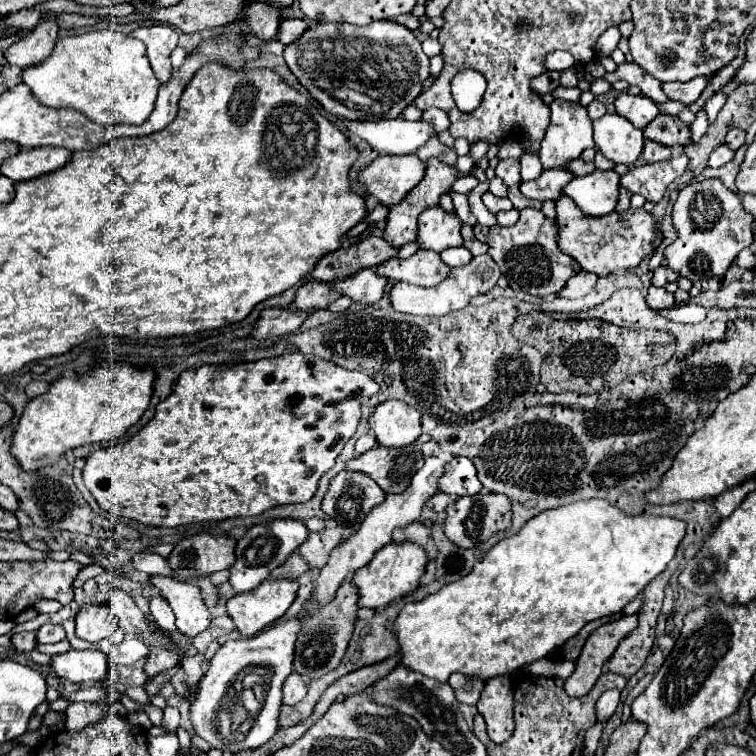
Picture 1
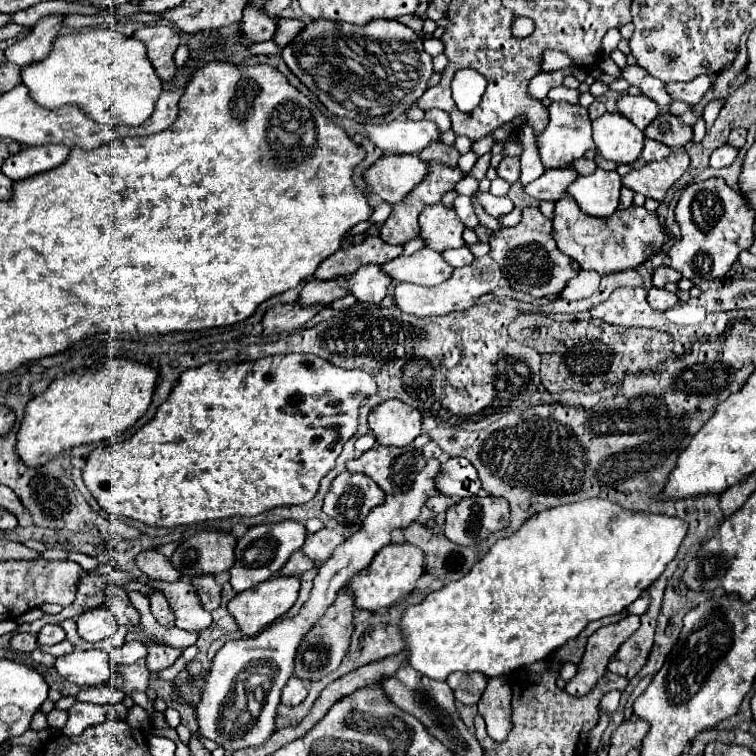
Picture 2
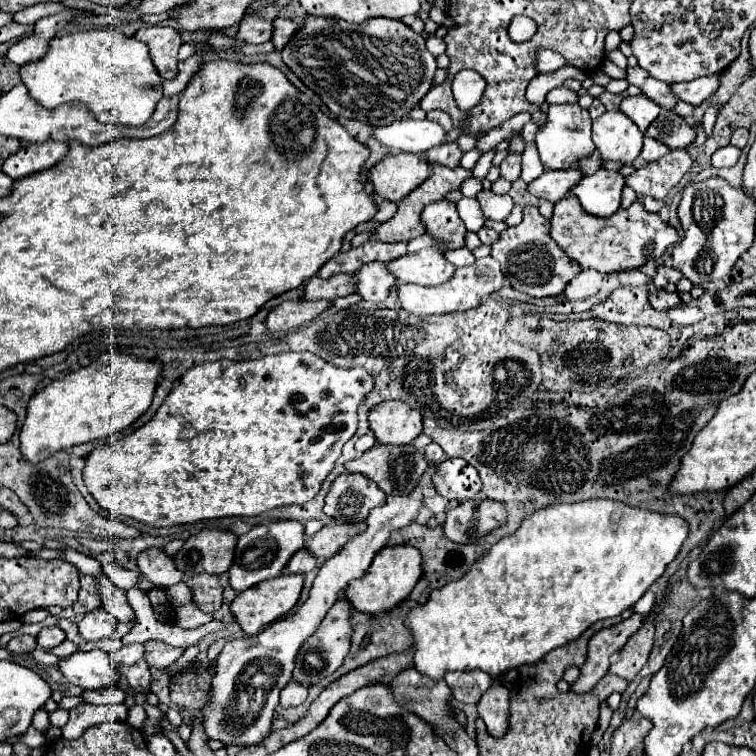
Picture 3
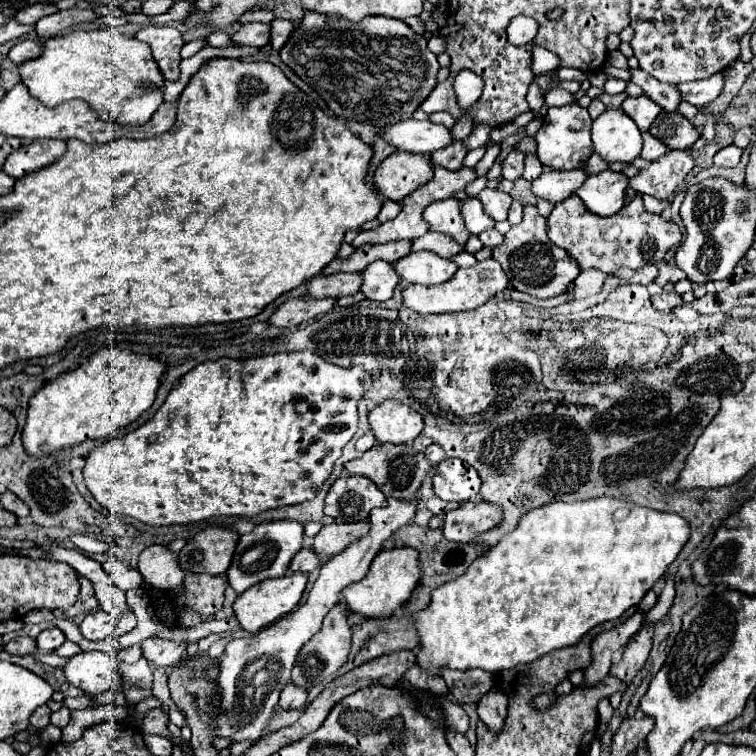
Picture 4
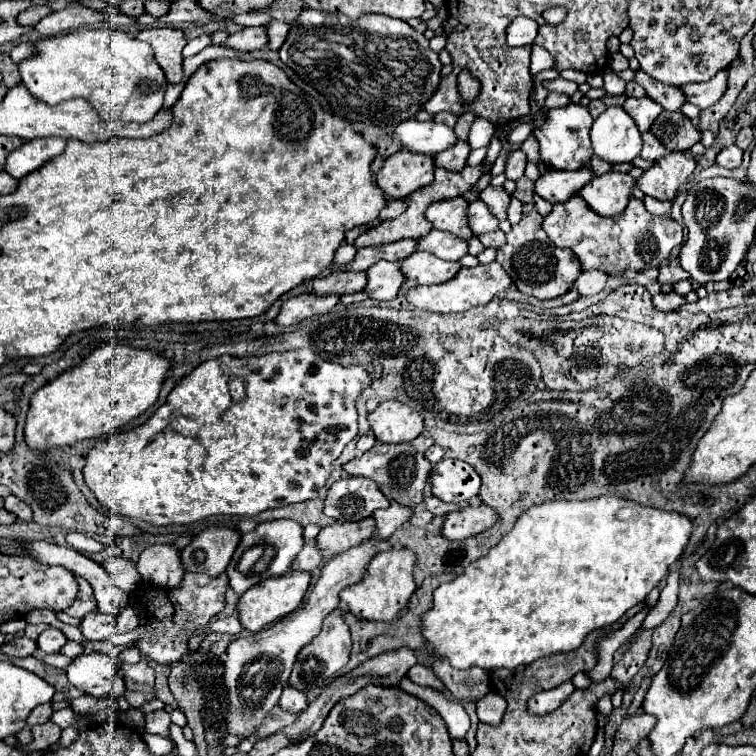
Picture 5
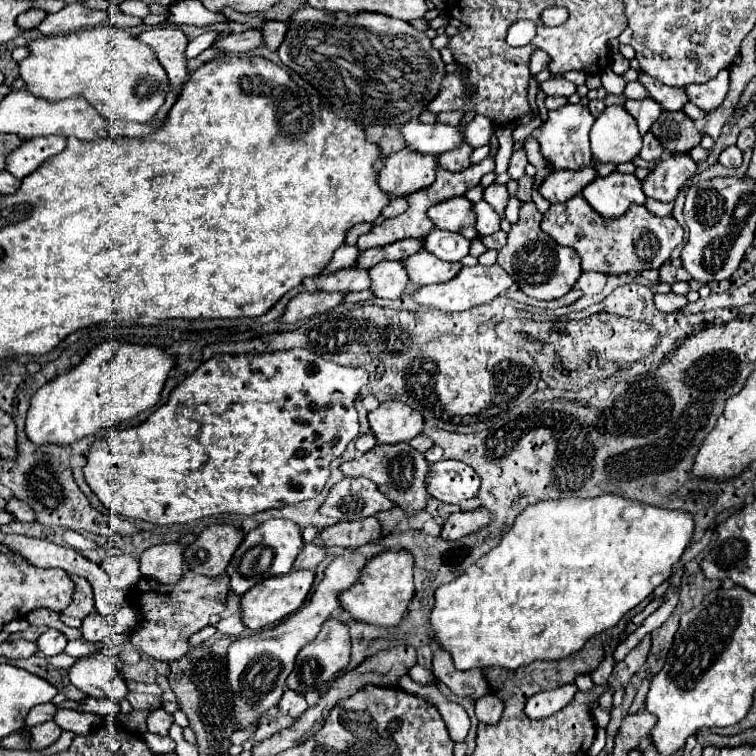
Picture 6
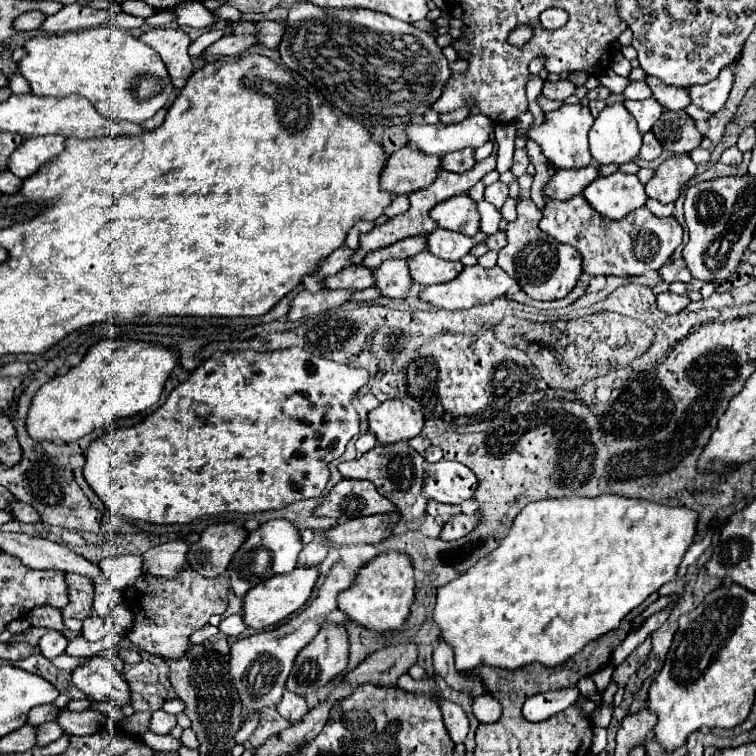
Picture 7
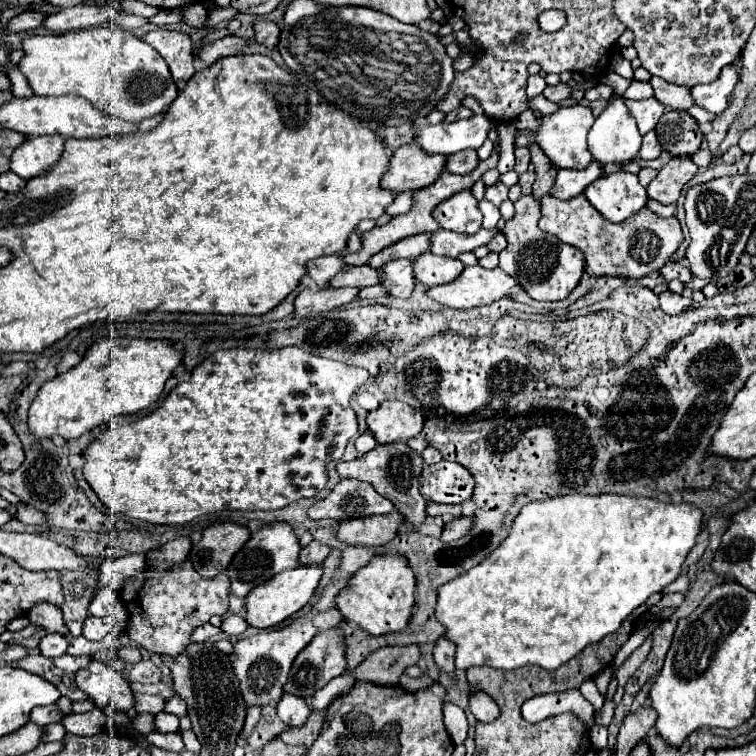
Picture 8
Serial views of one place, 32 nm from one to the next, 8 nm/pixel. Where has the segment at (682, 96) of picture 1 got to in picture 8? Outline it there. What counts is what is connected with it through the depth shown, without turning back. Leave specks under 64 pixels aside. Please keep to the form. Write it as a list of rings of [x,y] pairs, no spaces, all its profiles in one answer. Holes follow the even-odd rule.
[[[730,64],[730,68],[722,68],[718,80],[694,86],[690,88],[690,94],[696,106],[712,114],[718,114],[728,106],[728,96],[734,90],[736,82],[738,82],[738,64]]]

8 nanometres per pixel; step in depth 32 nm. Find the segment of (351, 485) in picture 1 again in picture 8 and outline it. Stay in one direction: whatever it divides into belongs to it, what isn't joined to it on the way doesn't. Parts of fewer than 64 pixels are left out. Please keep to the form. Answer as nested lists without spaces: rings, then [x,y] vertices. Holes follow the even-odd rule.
[[[340,480],[332,492],[316,502],[310,510],[310,518],[334,518],[334,520],[350,520],[372,514],[390,514],[394,504],[380,496],[372,484],[358,480]]]

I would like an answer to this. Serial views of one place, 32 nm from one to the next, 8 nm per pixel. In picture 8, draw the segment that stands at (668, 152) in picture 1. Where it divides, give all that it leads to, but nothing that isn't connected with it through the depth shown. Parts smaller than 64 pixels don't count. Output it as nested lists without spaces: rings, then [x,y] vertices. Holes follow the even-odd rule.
[[[654,130],[644,134],[642,137],[642,148],[640,148],[640,158],[642,160],[654,160],[658,158],[662,152],[660,144],[658,144],[658,138]]]

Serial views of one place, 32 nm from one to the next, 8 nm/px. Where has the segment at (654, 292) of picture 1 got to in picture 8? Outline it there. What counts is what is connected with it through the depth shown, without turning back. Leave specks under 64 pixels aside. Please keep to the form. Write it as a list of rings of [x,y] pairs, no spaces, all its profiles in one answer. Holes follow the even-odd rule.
[[[662,292],[658,300],[660,300],[660,310],[666,314],[680,314],[692,304],[692,298],[688,294],[674,294],[674,292]]]

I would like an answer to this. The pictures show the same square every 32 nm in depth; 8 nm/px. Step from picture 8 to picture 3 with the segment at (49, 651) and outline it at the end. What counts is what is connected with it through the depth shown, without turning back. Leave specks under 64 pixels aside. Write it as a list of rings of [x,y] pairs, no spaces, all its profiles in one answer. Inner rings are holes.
[[[46,626],[46,628],[42,628],[42,632],[36,636],[36,640],[38,640],[38,646],[40,646],[40,648],[52,648],[52,646],[58,646],[60,642],[64,642],[64,640],[66,640],[66,634],[64,634],[64,630],[58,628],[58,626]]]

